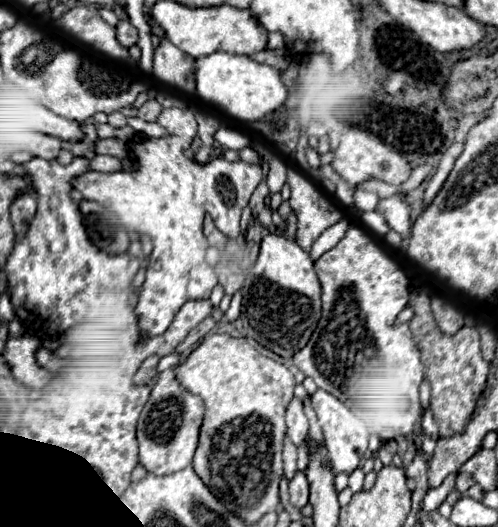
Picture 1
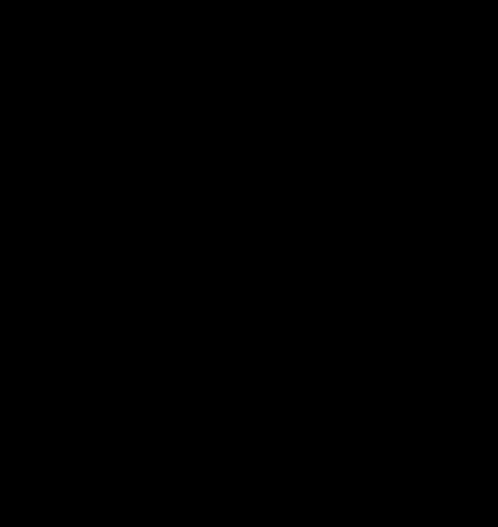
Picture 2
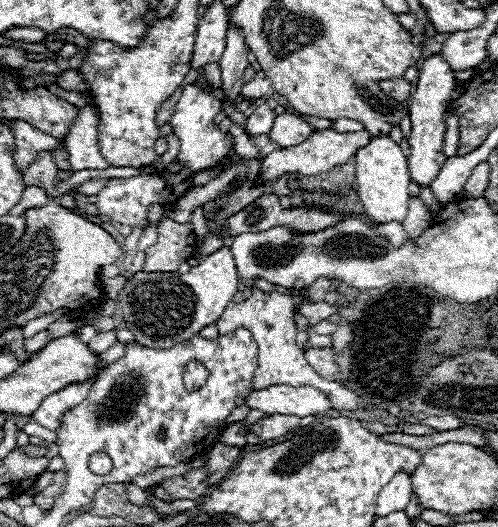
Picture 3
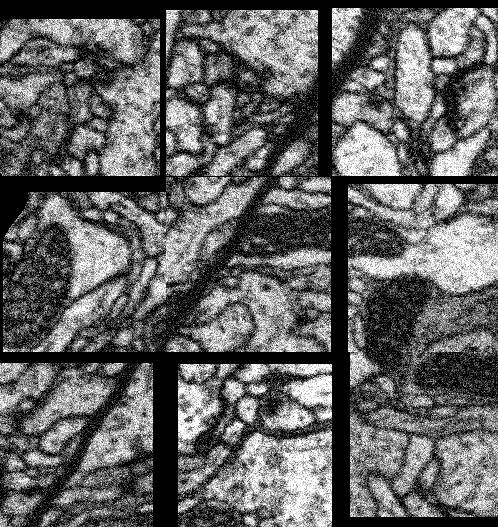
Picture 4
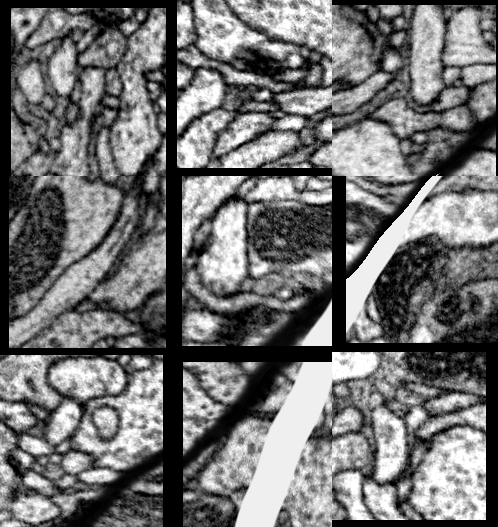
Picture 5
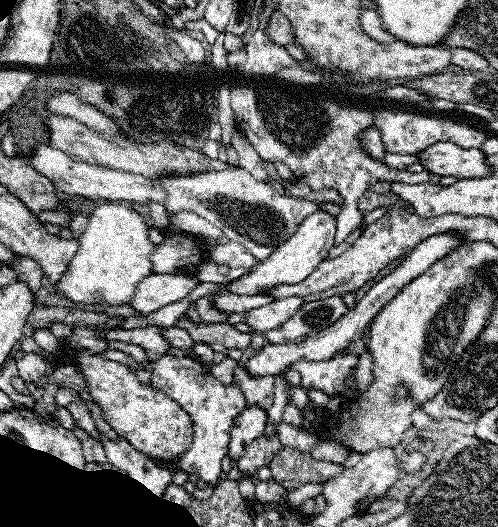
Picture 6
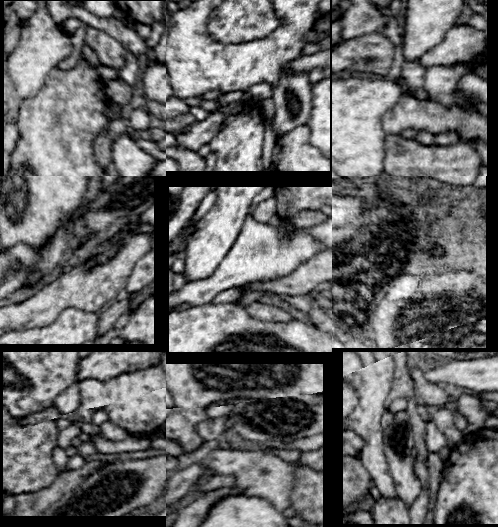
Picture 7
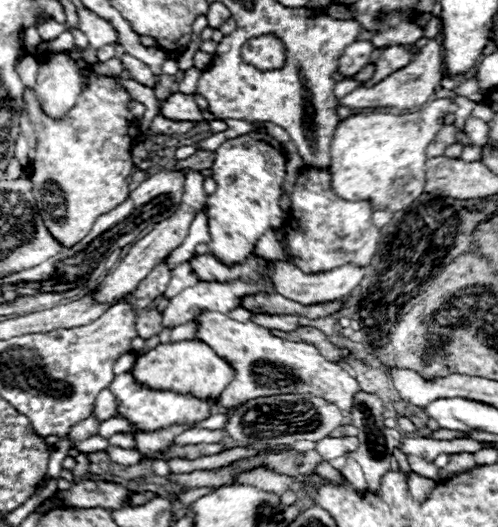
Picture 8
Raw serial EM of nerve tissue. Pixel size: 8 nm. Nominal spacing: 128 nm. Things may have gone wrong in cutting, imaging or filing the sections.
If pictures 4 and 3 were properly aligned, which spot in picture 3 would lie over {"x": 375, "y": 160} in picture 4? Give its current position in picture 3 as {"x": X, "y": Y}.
{"x": 385, "y": 163}

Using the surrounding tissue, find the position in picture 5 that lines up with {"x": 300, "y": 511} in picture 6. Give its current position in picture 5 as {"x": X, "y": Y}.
{"x": 94, "y": 15}

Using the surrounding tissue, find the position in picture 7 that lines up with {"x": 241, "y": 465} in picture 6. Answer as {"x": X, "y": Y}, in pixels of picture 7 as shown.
{"x": 150, "y": 41}

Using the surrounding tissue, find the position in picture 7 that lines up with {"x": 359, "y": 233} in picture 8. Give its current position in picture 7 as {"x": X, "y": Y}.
{"x": 329, "y": 197}

